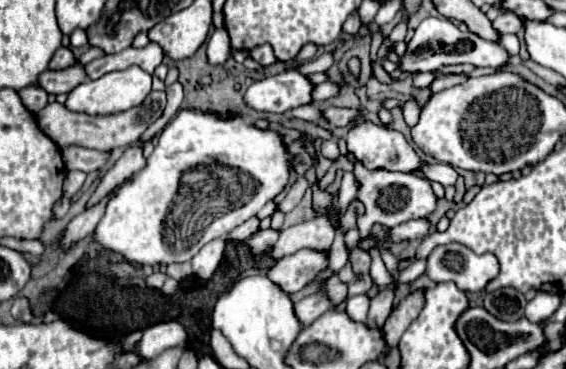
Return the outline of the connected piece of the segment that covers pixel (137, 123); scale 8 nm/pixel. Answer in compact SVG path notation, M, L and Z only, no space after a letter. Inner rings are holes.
M151 92L139 106L133 106L125 112L107 114L107 116L89 116L89 114L77 114L67 110L59 102L47 104L43 110L35 114L37 126L63 150L67 146L81 146L81 148L95 148L95 150L113 150L113 148L127 148L133 142L139 140L139 136L147 130L151 122L159 118L163 112L167 98L165 92Z

